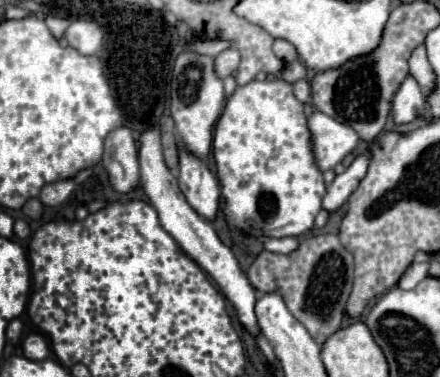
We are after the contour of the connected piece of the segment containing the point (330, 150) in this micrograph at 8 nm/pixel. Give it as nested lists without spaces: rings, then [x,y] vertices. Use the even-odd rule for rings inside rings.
[[[320,111],[308,115],[308,129],[314,145],[314,165],[318,165],[322,173],[334,169],[334,165],[358,145],[358,133],[354,129]]]

